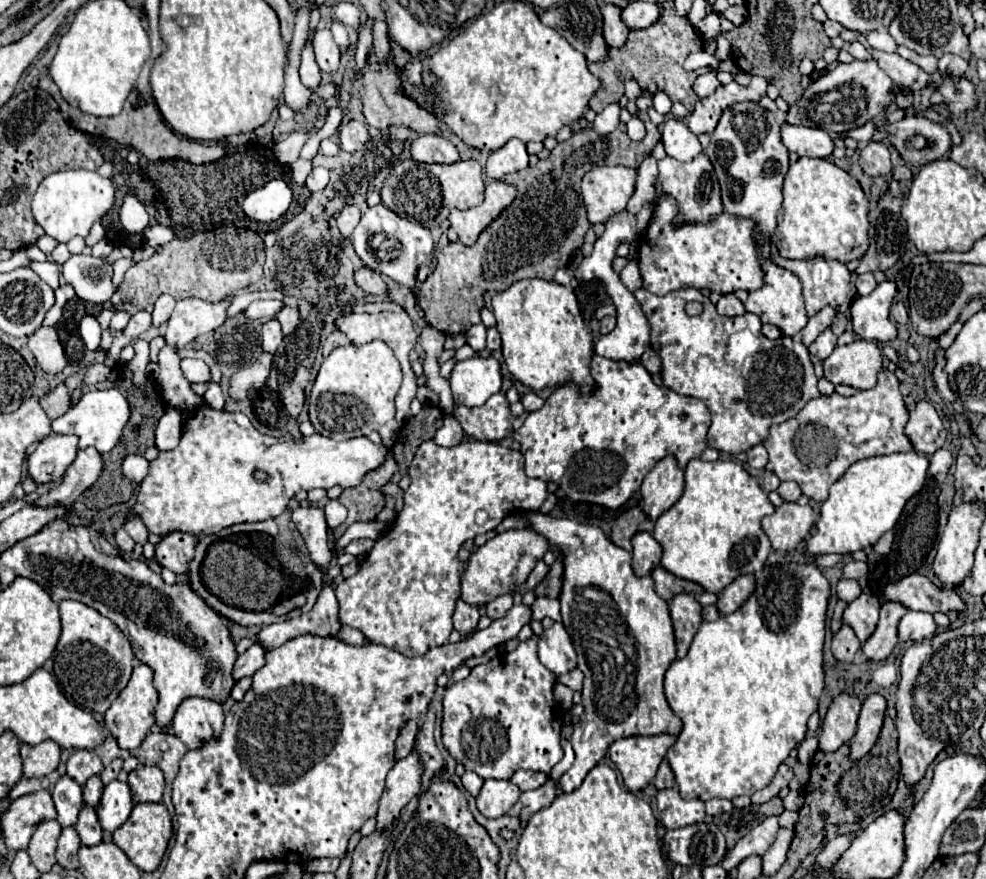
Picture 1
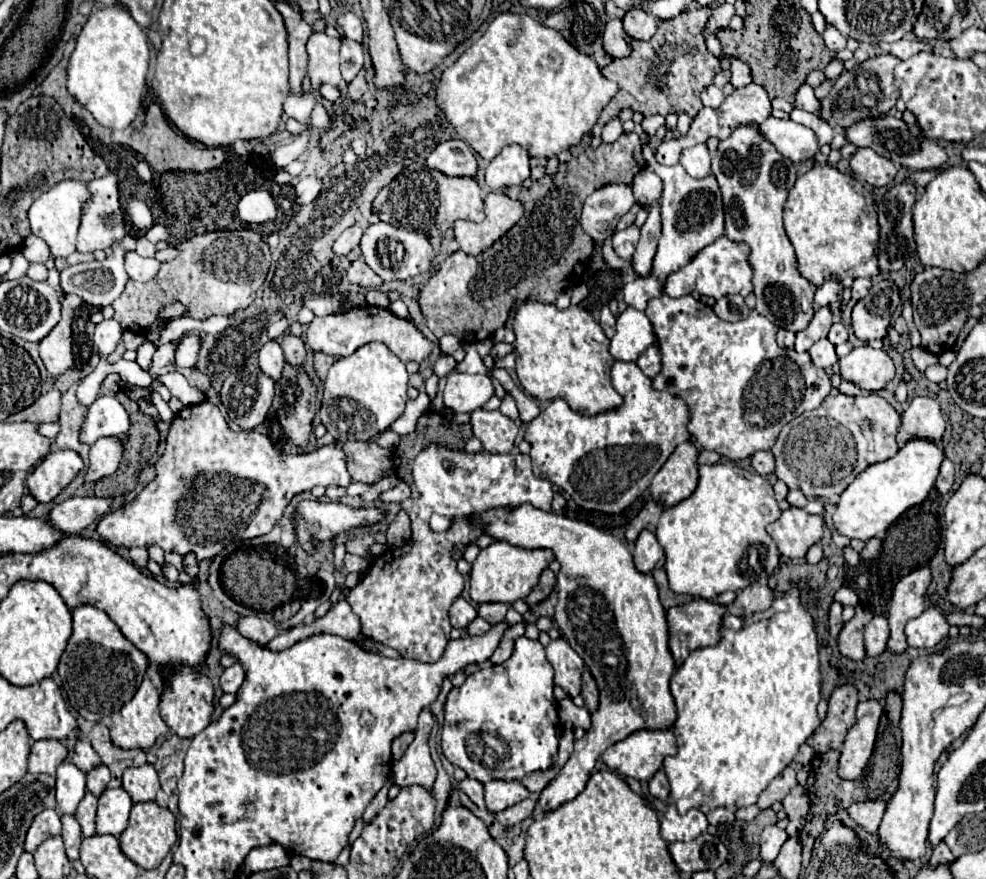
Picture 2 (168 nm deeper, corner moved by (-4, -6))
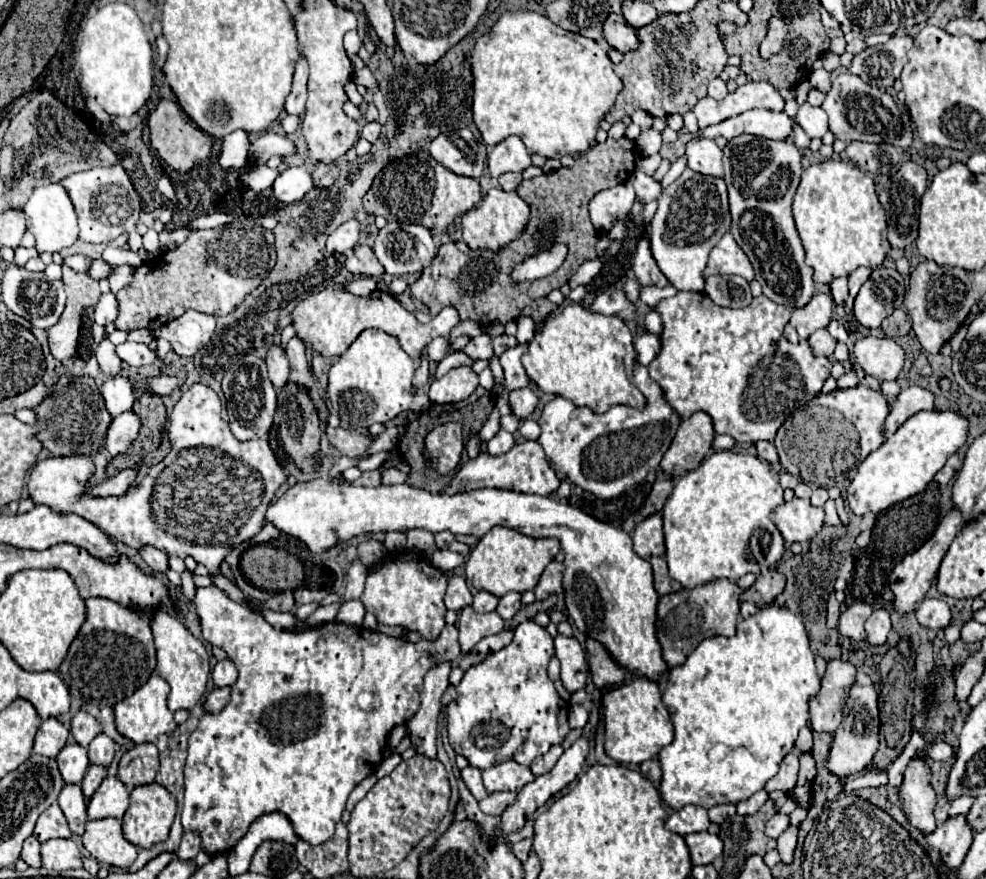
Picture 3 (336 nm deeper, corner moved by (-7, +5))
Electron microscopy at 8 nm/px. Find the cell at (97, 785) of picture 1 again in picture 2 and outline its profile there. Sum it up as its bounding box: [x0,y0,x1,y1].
[87,766,111,796]

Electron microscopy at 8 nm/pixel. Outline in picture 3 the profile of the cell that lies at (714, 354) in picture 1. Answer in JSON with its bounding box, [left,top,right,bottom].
[648,291,832,443]

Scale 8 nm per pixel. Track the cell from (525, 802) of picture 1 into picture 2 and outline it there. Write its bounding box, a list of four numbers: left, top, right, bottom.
[495,794,539,826]

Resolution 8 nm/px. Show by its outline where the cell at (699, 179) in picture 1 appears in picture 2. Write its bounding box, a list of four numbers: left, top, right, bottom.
[651,164,723,282]

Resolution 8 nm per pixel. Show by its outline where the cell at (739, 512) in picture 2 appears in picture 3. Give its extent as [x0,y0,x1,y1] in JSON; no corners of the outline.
[664,450,784,589]

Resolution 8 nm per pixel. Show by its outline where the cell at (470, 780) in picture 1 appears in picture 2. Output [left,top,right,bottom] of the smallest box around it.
[459,778,485,810]

